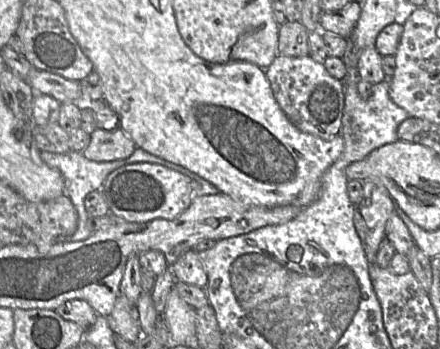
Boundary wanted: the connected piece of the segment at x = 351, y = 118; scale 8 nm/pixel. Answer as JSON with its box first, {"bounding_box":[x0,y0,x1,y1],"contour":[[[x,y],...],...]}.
{"bounding_box":[339,40,411,175],"contour":[[[349,40],[346,56],[346,76],[344,82],[345,106],[342,116],[341,136],[344,140],[344,149],[339,156],[342,160],[341,174],[346,175],[346,167],[366,158],[374,149],[399,140],[398,126],[402,121],[411,117],[403,108],[396,105],[389,96],[389,78],[372,85],[372,95],[368,100],[363,100],[358,93],[358,59]]]}

